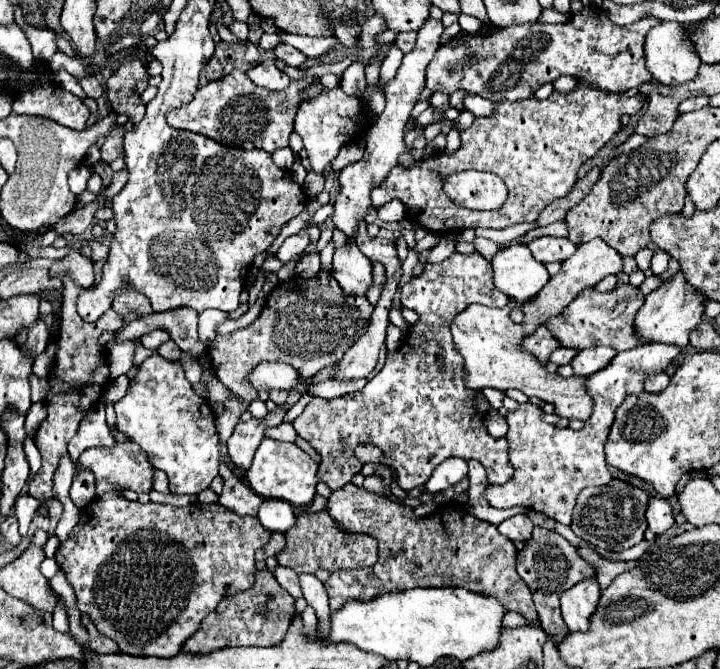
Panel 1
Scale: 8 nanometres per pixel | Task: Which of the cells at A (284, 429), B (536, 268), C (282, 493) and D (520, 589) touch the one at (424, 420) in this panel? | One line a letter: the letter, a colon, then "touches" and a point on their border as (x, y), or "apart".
A: touches (294, 428)
B: touches (494, 282)
C: touches (317, 472)
D: touches (341, 487)

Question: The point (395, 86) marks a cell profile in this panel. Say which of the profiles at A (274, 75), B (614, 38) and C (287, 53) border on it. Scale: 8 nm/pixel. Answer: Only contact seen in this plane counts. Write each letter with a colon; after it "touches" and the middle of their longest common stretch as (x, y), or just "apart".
A: apart
B: touches (425, 73)
C: apart

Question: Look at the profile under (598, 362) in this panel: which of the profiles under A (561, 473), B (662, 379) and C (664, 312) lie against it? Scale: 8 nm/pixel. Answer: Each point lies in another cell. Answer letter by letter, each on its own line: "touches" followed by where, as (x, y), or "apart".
A: touches (603, 367)
B: apart
C: apart

